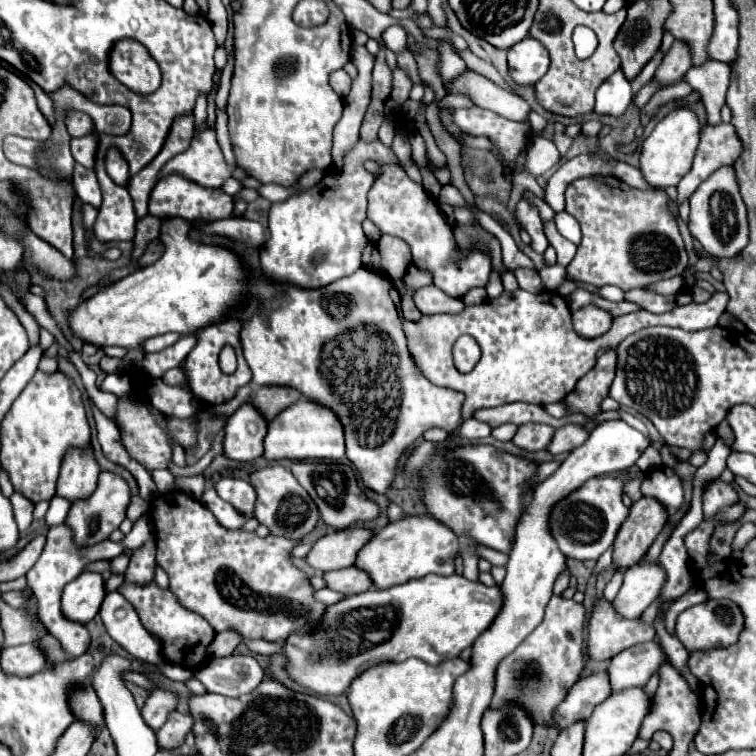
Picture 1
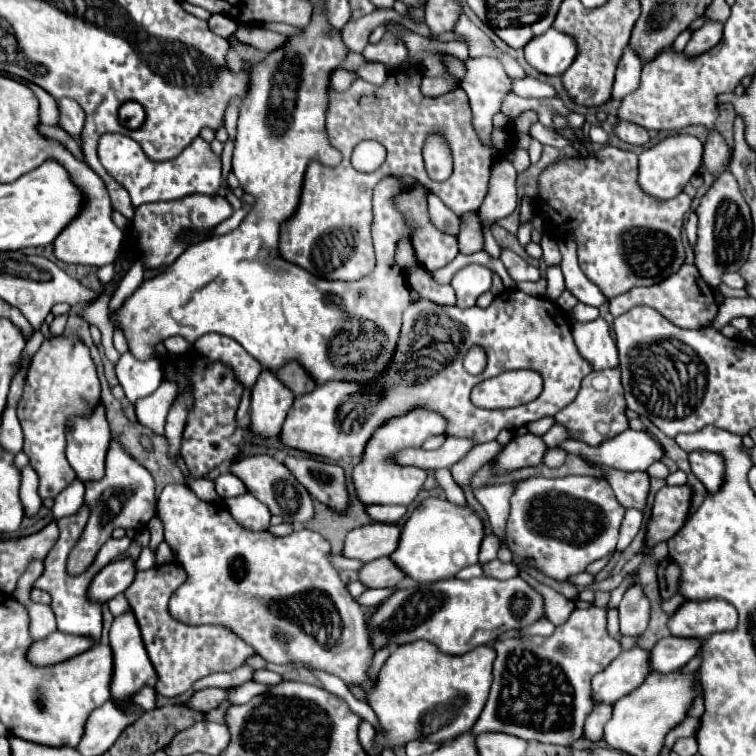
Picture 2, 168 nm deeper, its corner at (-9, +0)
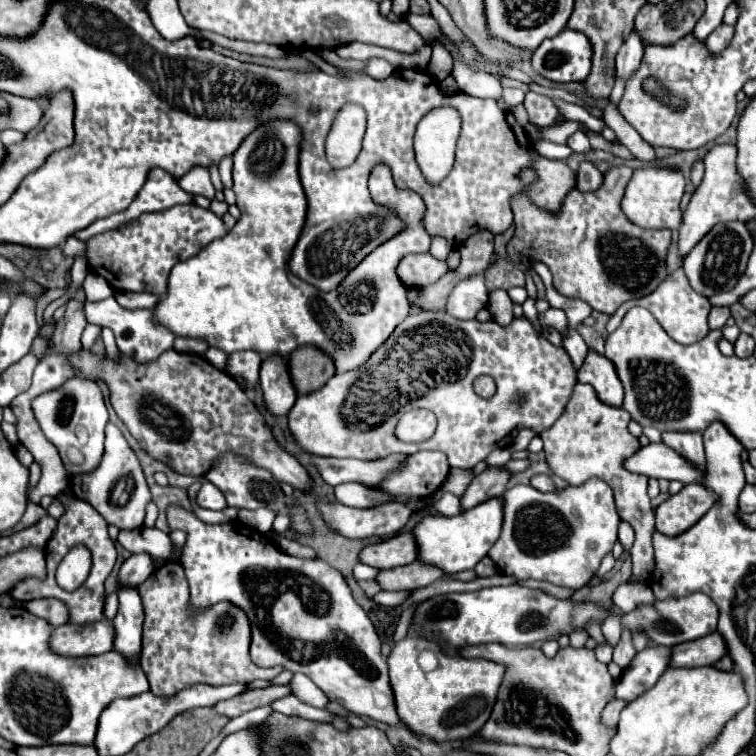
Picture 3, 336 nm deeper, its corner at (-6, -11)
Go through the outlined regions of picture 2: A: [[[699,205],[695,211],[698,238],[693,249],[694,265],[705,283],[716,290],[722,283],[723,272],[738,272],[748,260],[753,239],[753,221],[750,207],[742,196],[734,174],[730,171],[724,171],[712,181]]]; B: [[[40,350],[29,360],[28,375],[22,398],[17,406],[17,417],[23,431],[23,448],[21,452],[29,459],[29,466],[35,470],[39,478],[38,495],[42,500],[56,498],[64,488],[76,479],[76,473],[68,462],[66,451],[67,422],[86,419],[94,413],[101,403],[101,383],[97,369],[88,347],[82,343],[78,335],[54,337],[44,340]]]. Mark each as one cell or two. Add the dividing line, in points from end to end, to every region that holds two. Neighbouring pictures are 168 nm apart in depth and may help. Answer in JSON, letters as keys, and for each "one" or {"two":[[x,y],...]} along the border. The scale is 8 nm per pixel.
{"A":"one","B":"one"}

